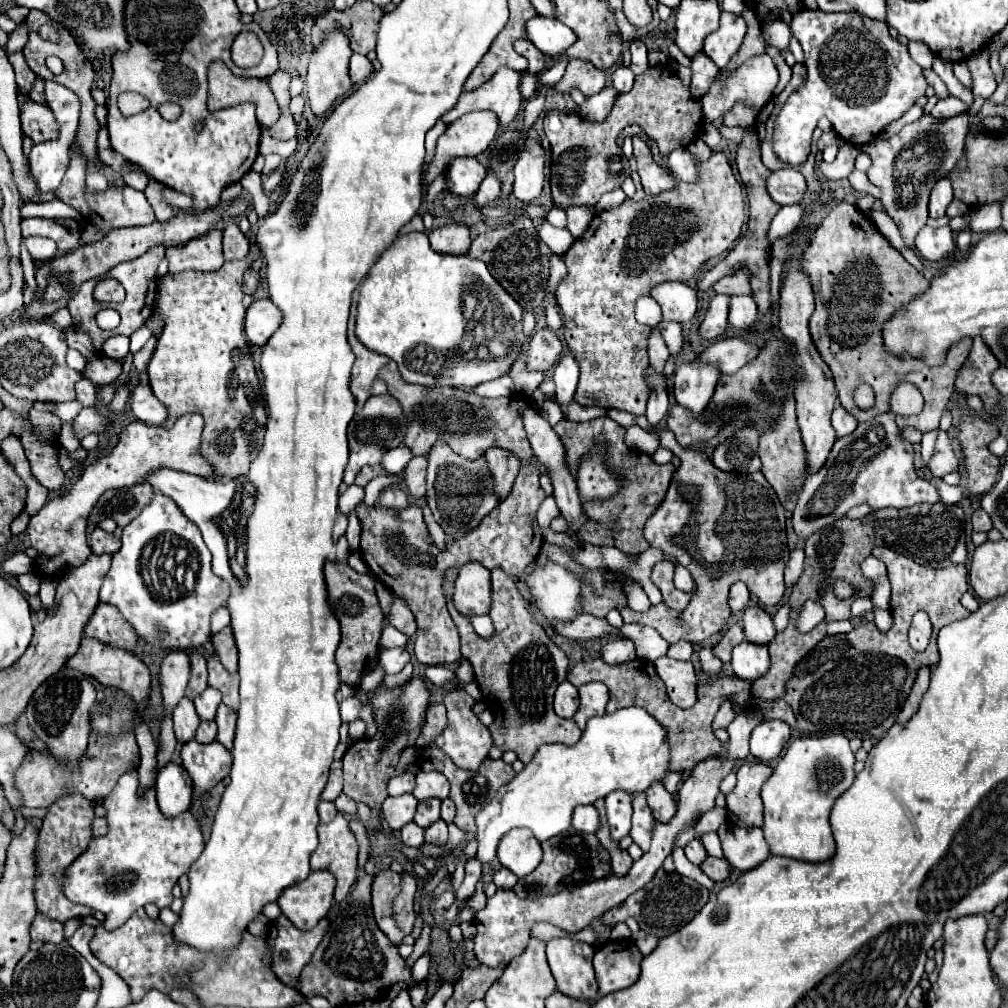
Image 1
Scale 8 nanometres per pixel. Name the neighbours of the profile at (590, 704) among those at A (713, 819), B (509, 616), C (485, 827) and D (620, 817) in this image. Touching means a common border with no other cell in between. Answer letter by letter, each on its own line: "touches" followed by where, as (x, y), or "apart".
A: apart
B: touches (576, 724)
C: touches (593, 716)
D: apart

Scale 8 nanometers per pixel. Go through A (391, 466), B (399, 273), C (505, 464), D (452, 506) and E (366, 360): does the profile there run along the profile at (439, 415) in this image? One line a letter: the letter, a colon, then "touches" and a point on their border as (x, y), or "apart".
A: touches (409, 448)
B: touches (425, 385)
C: touches (507, 450)
D: touches (453, 450)
E: touches (382, 368)

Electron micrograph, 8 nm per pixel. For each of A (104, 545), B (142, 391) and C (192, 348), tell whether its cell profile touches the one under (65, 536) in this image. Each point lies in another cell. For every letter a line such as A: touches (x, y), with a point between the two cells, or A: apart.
A: touches (88, 542)
B: touches (149, 424)
C: touches (200, 439)

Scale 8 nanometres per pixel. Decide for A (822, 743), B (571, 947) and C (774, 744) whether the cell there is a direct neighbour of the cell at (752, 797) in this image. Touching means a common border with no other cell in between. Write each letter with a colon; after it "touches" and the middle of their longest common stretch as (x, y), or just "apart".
A: touches (761, 798)
B: apart
C: touches (758, 760)

